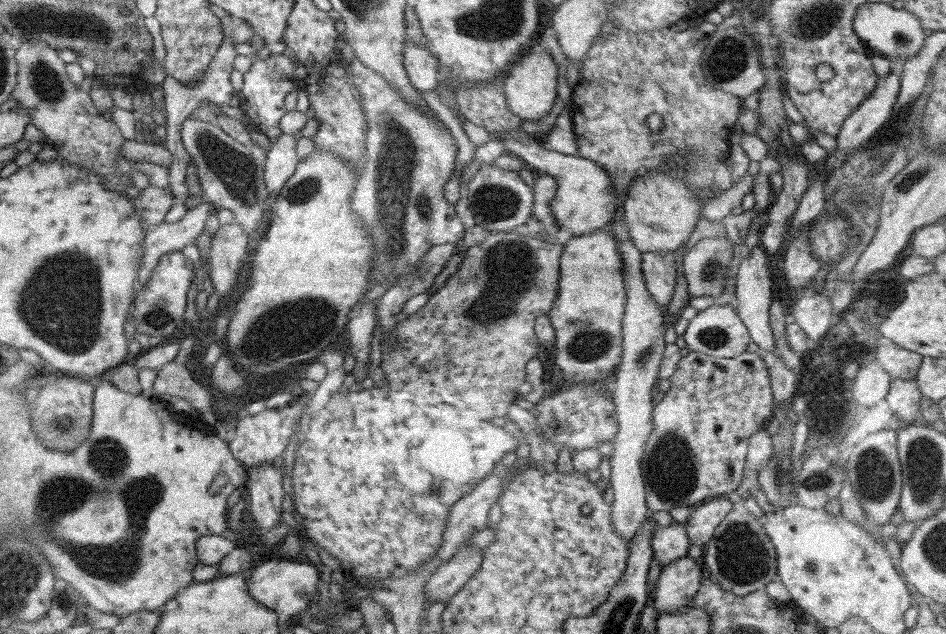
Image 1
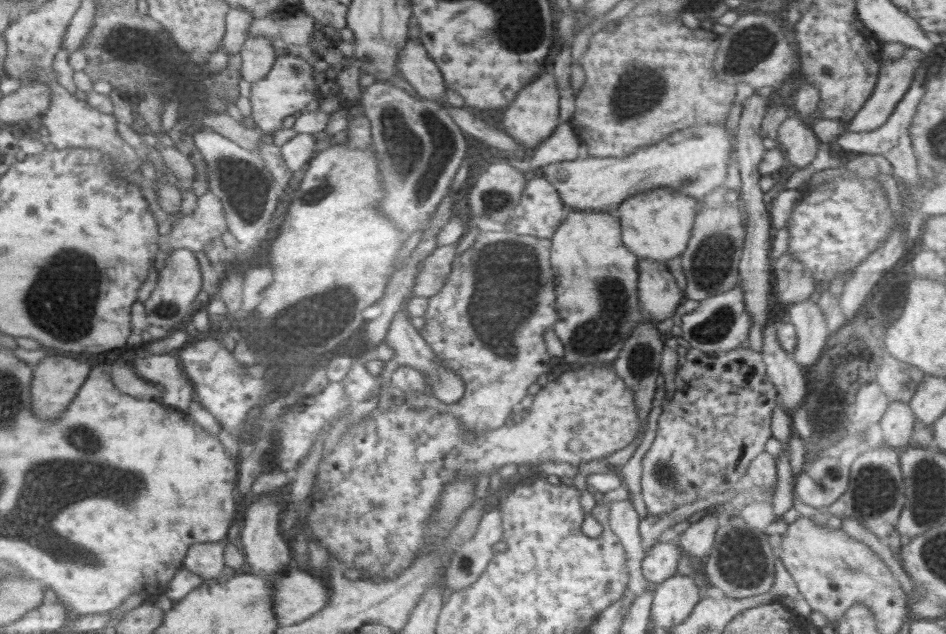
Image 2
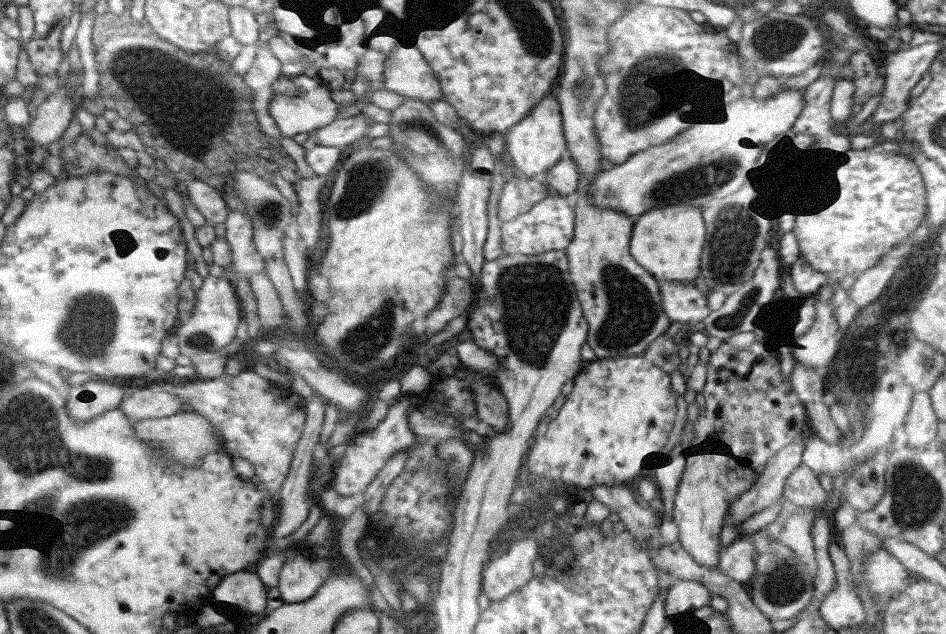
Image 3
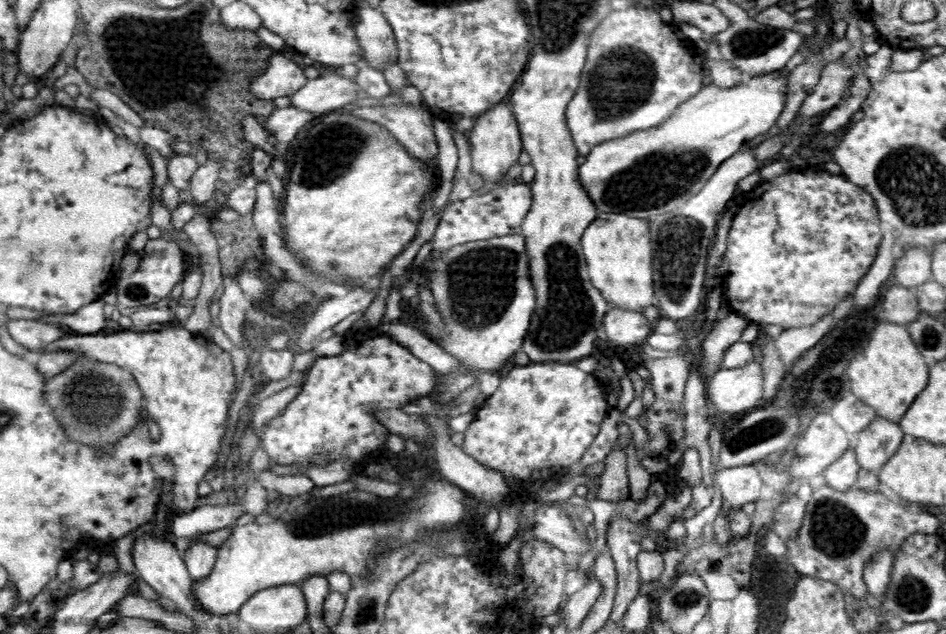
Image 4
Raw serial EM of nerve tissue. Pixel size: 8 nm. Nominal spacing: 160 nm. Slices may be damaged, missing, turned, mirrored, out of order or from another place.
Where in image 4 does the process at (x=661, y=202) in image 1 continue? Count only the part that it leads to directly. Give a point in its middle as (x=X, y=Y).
(x=617, y=251)

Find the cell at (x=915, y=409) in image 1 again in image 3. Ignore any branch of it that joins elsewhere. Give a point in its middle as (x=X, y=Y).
(x=921, y=424)

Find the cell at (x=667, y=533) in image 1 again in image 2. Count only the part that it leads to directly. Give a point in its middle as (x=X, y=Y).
(x=661, y=562)

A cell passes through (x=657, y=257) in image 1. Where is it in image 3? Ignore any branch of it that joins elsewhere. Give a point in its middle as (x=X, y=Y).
(x=684, y=304)

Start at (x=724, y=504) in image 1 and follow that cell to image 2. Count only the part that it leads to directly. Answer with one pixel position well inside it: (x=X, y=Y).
(x=698, y=541)

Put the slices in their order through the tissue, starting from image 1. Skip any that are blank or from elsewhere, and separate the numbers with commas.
1, 2, 3, 4

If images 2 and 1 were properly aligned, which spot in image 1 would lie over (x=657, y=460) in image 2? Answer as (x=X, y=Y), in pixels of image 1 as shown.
(x=654, y=459)

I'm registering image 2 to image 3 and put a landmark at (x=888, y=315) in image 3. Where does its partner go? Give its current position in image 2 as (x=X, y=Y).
(x=863, y=341)

